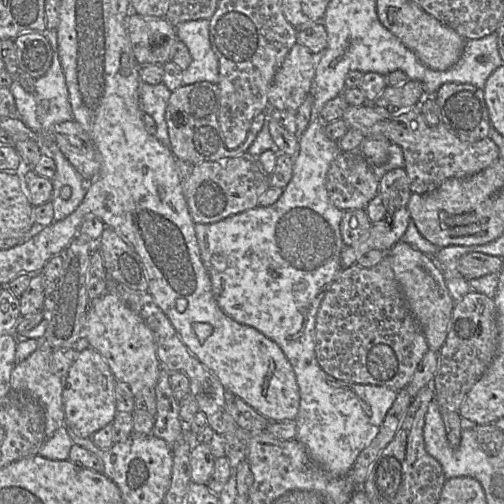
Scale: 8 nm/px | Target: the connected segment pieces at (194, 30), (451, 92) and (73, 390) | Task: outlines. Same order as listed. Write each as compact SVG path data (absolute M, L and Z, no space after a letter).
M209 20L187 21L176 26L178 39L185 44L192 62L182 72L182 85L197 82L219 82L219 63L214 54L209 38Z
M447 82L433 96L439 107L440 122L461 140L476 142L488 136L492 125L483 89Z
M93 348L80 351L78 357L63 379L62 400L65 412L65 423L82 438L92 438L98 430L113 423L116 416L116 399L114 377L108 363Z

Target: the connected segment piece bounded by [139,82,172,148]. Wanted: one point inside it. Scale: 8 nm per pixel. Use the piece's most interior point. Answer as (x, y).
(153, 98)

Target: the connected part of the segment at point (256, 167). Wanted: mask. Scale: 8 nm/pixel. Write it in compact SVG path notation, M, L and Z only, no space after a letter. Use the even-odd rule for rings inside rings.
M248 152L227 160L196 164L191 175L183 179L182 183L183 194L195 224L215 223L231 215L252 209L259 205L260 198L270 187L269 175L262 169L258 157L254 157Z

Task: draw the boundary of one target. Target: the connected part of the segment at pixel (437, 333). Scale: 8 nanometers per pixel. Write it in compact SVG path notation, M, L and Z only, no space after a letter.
M403 241L397 242L386 252L386 256L405 300L424 333L428 348L439 353L447 337L455 304L441 270L430 256Z

